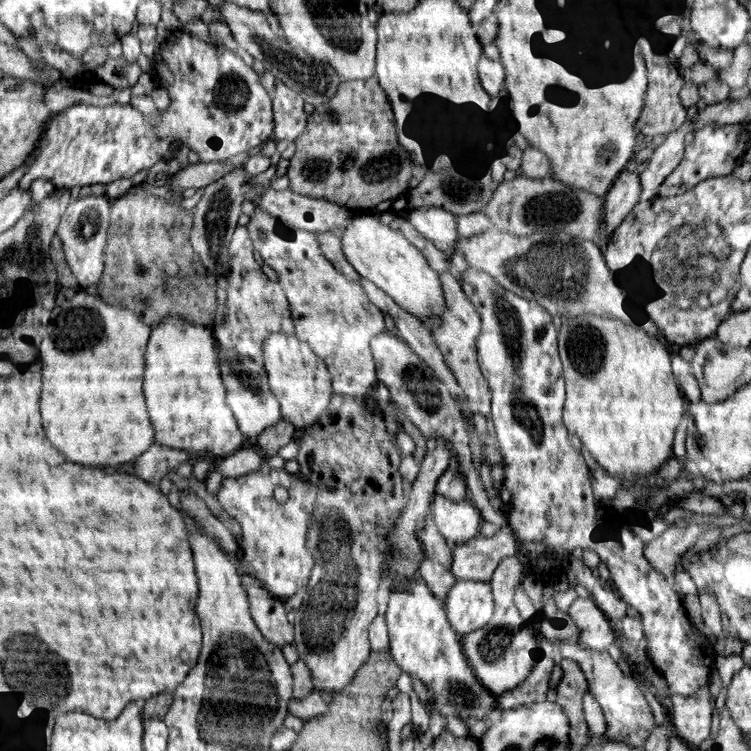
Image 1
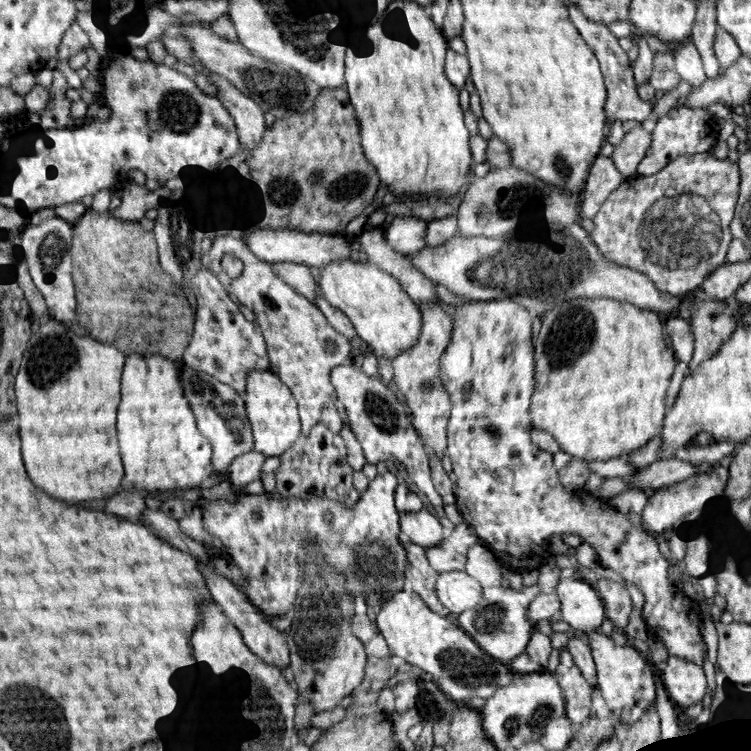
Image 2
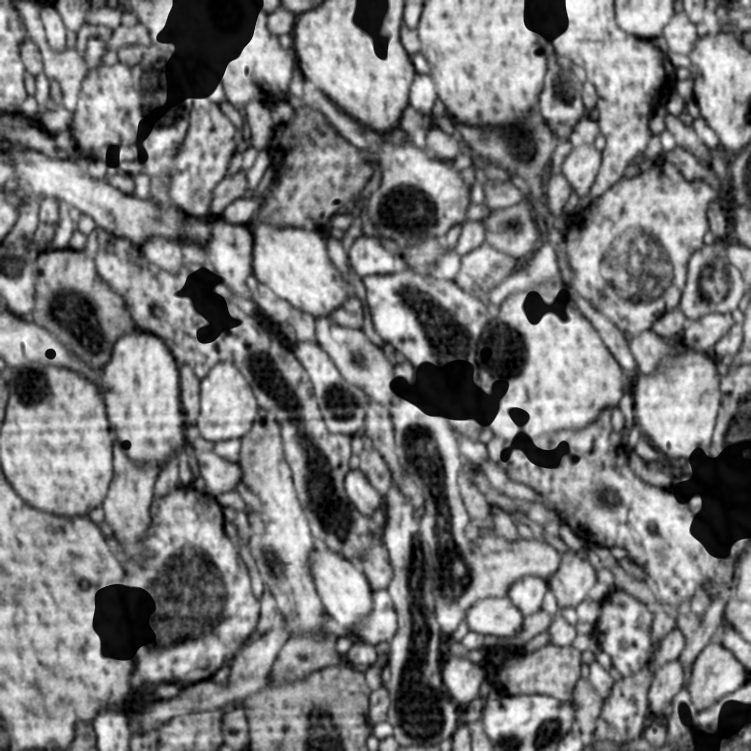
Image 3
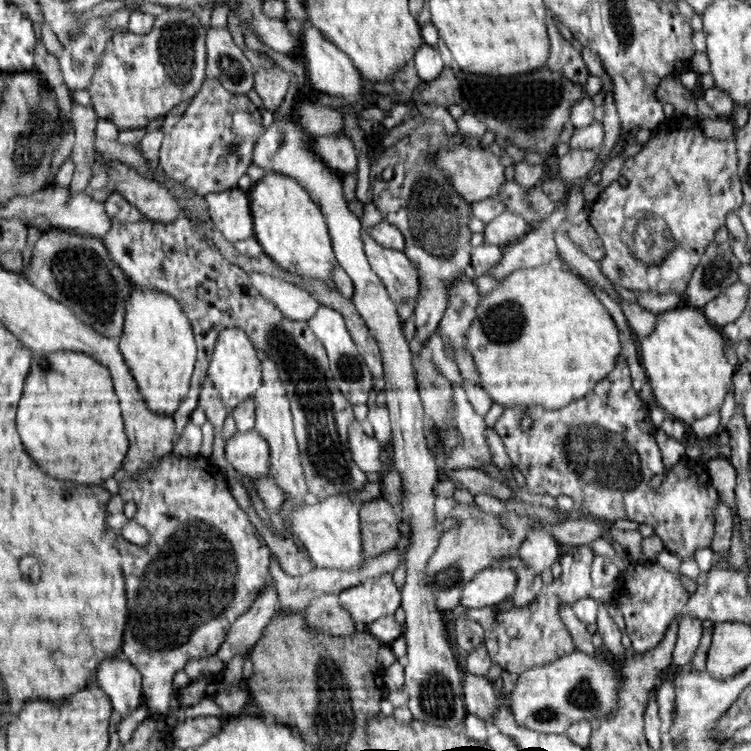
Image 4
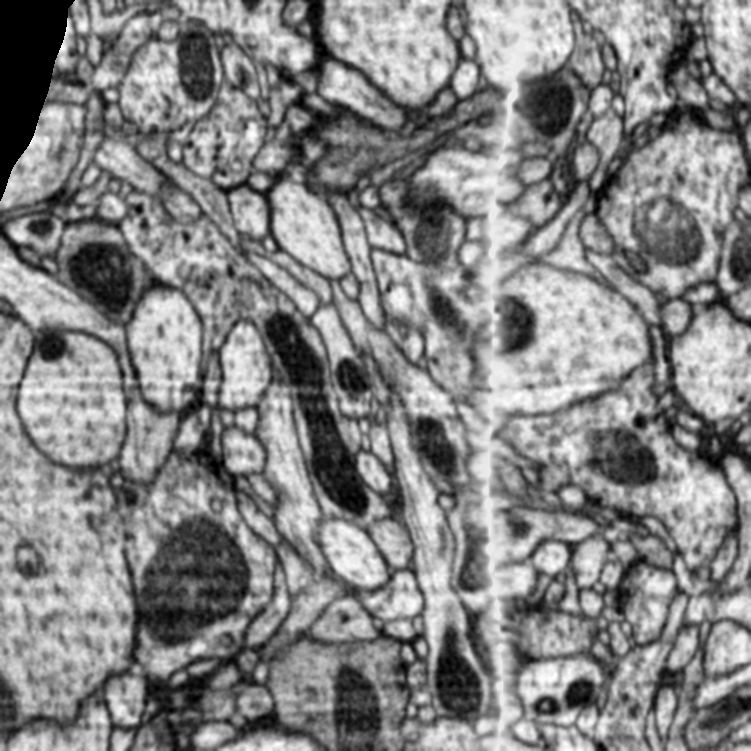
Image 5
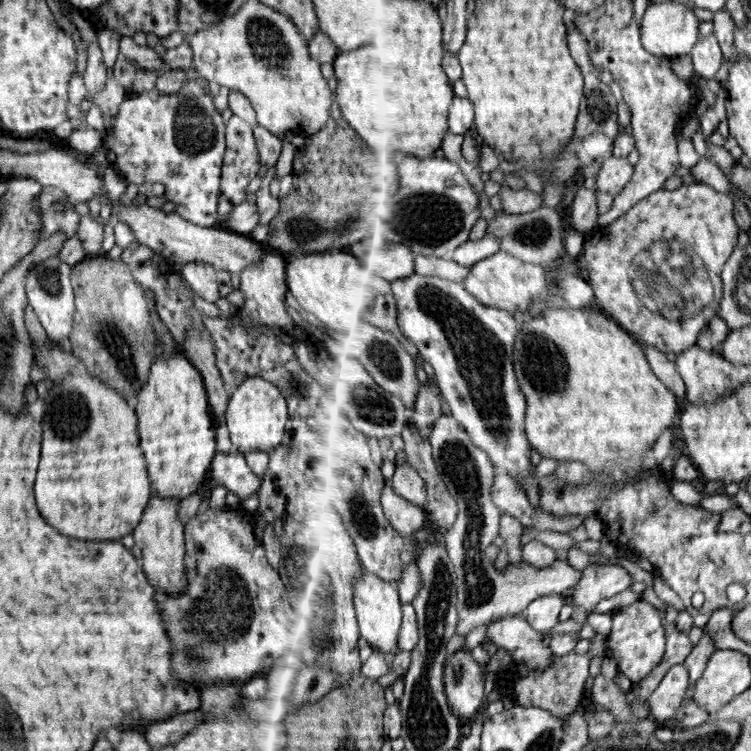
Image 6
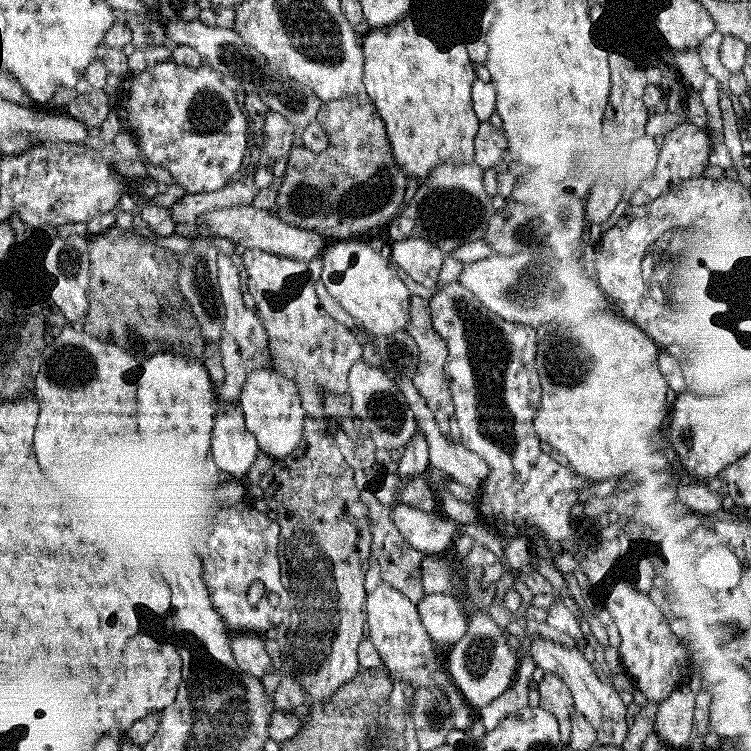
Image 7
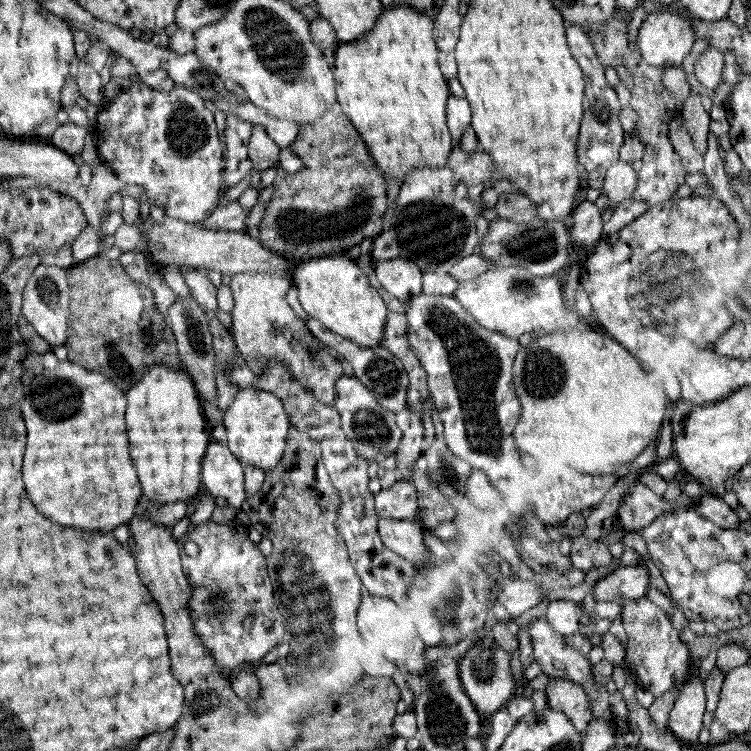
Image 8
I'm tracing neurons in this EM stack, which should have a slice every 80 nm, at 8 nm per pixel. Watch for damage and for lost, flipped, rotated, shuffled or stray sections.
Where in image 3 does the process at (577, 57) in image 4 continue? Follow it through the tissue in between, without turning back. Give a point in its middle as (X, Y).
(562, 107)

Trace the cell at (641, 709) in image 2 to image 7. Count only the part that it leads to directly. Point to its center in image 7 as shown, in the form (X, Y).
(600, 704)

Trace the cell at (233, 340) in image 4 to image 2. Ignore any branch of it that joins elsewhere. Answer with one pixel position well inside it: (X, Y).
(273, 407)

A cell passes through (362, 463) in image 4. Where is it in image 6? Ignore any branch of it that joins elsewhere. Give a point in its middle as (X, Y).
(405, 518)

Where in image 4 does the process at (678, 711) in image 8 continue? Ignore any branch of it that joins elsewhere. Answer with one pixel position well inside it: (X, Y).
(691, 630)

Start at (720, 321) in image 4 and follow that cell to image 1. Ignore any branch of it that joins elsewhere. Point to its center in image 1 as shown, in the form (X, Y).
(740, 330)

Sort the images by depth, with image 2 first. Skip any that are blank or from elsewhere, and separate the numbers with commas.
2, 1, 7, 8, 6, 3, 5, 4

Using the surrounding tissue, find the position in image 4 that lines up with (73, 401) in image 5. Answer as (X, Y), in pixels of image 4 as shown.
(72, 420)

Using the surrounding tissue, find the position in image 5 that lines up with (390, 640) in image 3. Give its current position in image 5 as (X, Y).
(423, 615)

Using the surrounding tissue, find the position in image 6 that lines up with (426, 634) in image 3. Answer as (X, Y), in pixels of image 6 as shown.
(436, 649)

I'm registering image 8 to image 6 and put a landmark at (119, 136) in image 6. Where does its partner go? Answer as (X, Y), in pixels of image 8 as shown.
(111, 131)

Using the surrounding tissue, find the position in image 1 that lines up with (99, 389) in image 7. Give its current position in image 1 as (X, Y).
(105, 353)

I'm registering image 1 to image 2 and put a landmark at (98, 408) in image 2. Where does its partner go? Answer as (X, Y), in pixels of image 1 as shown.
(124, 376)

